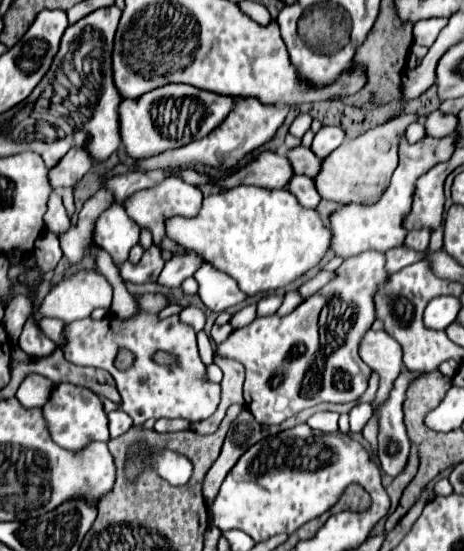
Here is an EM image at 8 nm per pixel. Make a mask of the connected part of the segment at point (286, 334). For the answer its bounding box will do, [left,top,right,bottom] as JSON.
[217,252,389,426]

